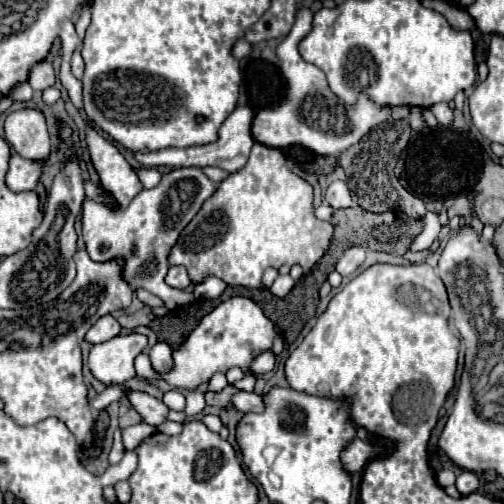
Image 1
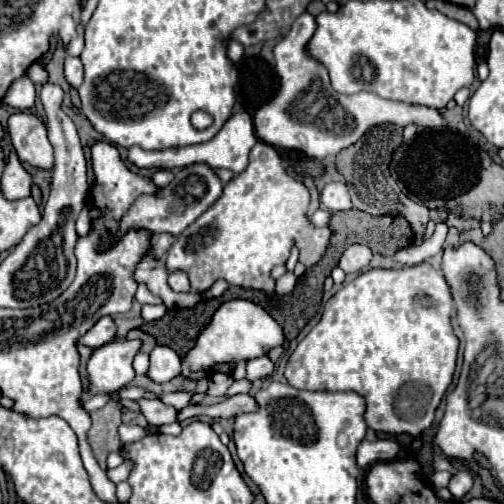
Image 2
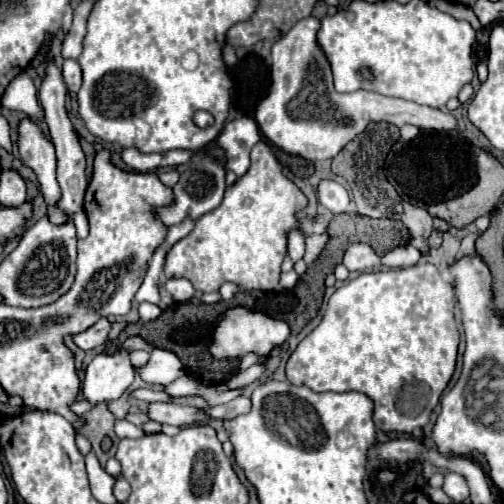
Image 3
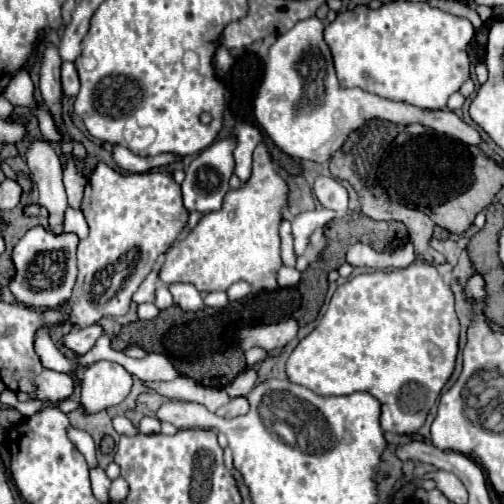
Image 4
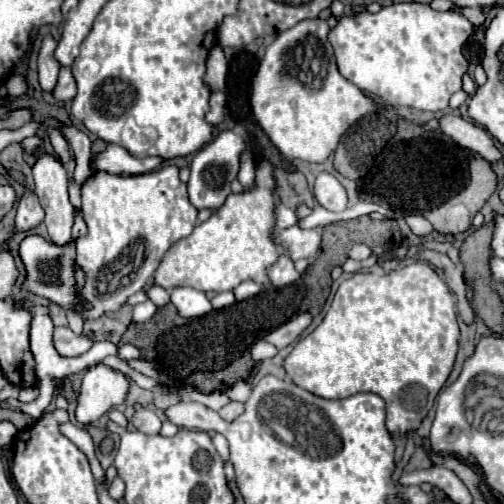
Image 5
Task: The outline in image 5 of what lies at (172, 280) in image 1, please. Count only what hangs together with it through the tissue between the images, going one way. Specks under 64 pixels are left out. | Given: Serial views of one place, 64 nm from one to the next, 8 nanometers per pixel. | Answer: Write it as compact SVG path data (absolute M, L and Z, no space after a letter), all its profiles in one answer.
M178 286L178 288L172 288L170 290L170 296L172 296L172 304L178 308L178 312L184 316L184 318L192 318L192 316L204 316L212 310L212 304L210 304L210 298L200 292L200 290L194 290L190 286Z

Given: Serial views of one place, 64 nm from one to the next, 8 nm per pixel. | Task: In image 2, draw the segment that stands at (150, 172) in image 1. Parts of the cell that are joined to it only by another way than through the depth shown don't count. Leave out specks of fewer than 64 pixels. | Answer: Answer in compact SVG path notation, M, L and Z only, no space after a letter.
M156 170L156 172L152 172L148 178L150 178L150 182L154 184L154 186L158 186L158 188L162 188L164 184L168 184L170 180L172 180L172 172L168 172L168 170Z

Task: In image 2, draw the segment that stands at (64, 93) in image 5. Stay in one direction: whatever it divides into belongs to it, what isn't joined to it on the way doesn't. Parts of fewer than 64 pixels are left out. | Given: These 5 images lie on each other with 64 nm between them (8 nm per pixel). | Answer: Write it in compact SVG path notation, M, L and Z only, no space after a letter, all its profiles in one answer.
M66 56L64 62L64 76L68 80L68 84L72 84L74 88L78 88L82 84L82 60L74 58L74 56Z

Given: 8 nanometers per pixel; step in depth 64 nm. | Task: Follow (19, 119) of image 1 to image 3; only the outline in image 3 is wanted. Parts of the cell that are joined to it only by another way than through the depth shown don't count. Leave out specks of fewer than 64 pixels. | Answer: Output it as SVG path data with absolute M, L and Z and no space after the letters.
M30 118L18 122L18 152L22 162L36 172L40 180L40 190L48 206L56 204L60 196L60 188L56 182L54 144L46 138L42 128Z

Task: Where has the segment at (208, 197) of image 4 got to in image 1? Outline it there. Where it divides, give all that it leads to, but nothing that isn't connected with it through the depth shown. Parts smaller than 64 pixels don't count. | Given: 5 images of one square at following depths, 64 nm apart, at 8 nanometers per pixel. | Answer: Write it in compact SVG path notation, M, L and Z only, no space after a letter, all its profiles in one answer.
M176 168L162 176L160 184L142 190L134 200L120 210L112 210L100 202L84 200L82 204L82 238L86 250L94 262L122 260L122 278L134 288L144 288L150 294L164 300L166 308L188 306L194 296L192 292L176 290L164 282L168 270L168 254L176 244L184 226L200 210L202 202L212 196L214 184L202 174L200 168Z

